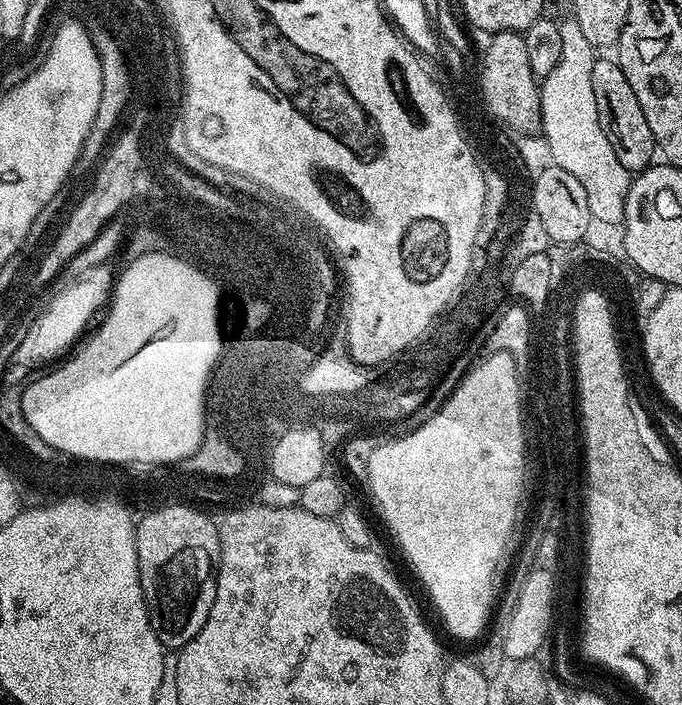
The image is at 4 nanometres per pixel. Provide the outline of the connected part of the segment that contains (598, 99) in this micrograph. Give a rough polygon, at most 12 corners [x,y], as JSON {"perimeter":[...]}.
{"perimeter":[[596,59],[598,118],[629,174],[657,159],[656,139],[615,59]]}

